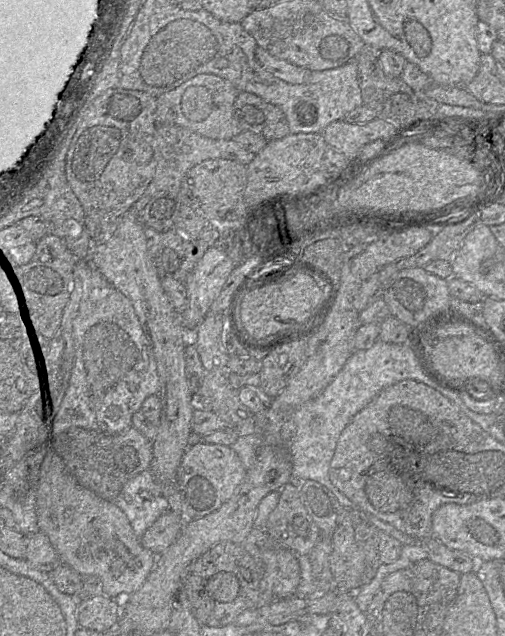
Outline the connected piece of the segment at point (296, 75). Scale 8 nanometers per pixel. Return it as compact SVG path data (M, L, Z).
M262 47L256 48L255 57L265 70L287 83L304 84L309 82L312 71L279 59Z

